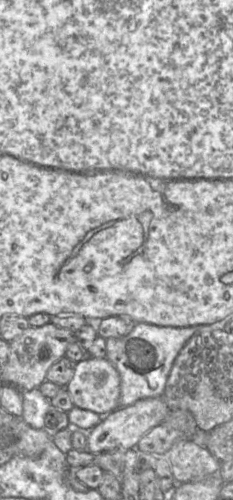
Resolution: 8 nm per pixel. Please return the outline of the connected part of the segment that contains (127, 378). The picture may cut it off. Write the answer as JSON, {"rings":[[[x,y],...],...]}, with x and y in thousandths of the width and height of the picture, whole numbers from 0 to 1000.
{"rings":[[[588,644],[549,670],[455,678],[455,716],[515,750],[511,814],[558,812],[609,798],[700,794],[755,714],[811,678],[880,652],[687,652]]]}

